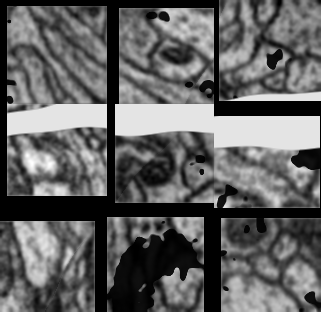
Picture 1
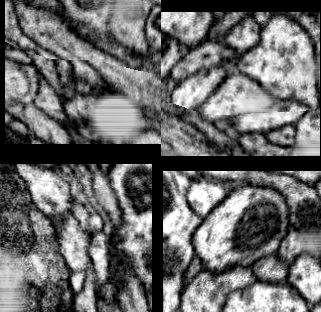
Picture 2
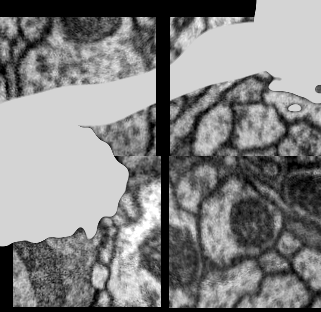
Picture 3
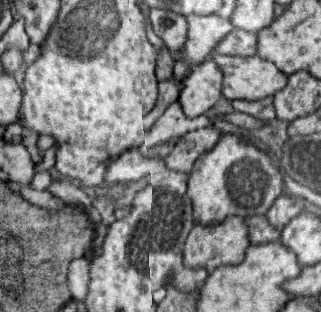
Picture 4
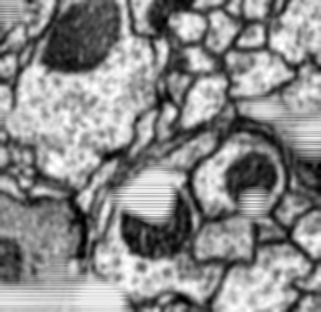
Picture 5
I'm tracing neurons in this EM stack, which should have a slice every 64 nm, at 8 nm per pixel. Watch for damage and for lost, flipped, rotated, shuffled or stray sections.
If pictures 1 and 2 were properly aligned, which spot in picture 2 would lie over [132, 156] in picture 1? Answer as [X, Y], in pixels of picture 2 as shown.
[146, 137]

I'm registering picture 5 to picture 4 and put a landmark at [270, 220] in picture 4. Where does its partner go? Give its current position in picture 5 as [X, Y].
[275, 220]

